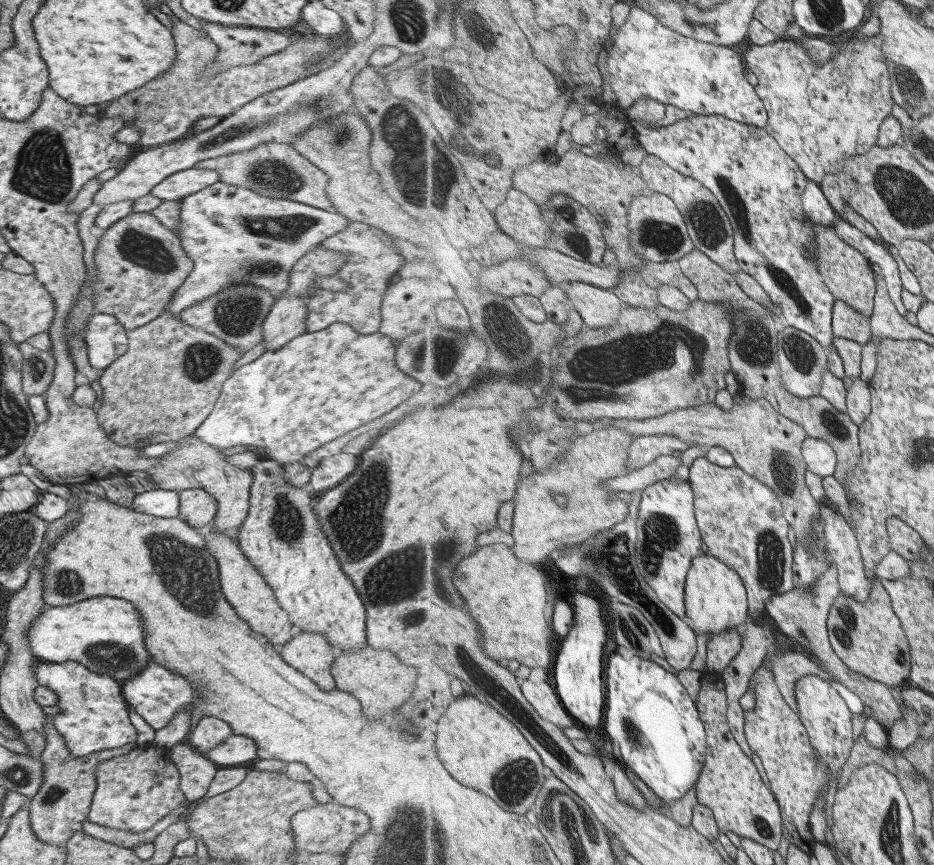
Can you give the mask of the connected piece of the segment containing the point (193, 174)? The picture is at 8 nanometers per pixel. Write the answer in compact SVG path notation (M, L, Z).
M189 168L167 176L151 188L149 195L161 201L179 201L211 184L219 182L219 175L211 169Z

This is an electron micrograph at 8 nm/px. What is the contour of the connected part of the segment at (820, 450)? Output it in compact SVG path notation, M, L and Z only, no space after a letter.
M808 436L803 446L804 462L812 473L821 477L834 476L838 465L838 456L829 442Z

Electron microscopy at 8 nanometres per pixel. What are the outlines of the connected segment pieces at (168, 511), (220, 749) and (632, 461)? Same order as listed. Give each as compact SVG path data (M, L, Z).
M155 489L133 497L130 507L137 512L159 518L173 518L178 514L178 491Z
M231 735L229 738L216 744L205 754L205 757L214 764L233 766L241 762L254 761L256 757L256 744L247 737Z
M640 436L635 437L629 448L629 464L631 471L645 468L655 462L659 456L673 454L673 452L689 450L689 444L676 436Z

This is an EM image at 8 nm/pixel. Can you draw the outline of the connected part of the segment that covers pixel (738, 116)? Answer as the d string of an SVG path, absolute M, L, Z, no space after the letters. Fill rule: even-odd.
M631 6L631 11L629 18L625 21L615 35L611 36L611 47L606 50L609 55L607 59L607 70L610 73L609 82L611 84L611 89L615 92L617 96L617 101L622 106L623 109L628 109L630 106L633 106L634 102L637 102L641 99L655 99L663 104L672 104L684 111L690 111L692 114L705 114L705 115L721 115L731 120L735 121L744 121L745 124L757 126L757 127L767 127L768 126L768 109L766 106L763 106L763 101L759 98L758 92L755 92L755 86L749 84L747 76L745 76L745 70L743 70L743 56L735 50L731 50L728 46L711 44L708 42L701 42L696 38L691 38L688 36L683 36L680 32L665 26L656 16L653 16L650 12L647 12L644 8L639 6Z

